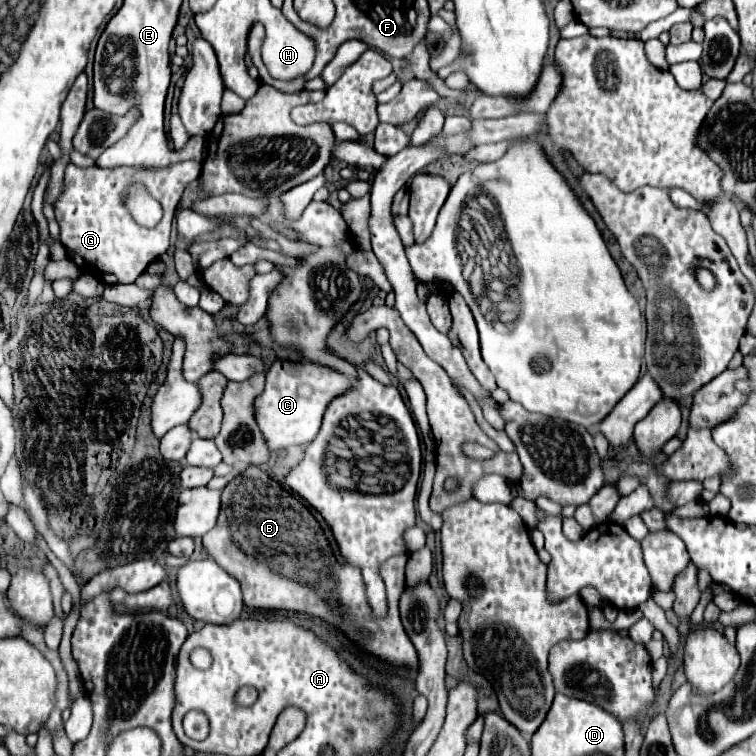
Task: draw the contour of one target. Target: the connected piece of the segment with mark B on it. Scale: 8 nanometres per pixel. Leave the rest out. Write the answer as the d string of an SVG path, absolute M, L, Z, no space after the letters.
M249 467L223 489L219 521L203 535L203 547L209 557L241 583L247 607L285 609L319 617L349 635L361 651L377 657L381 663L397 669L419 669L417 651L399 619L399 595L405 589L407 557L391 557L379 565L387 587L389 615L387 619L373 617L365 599L361 569L335 557L315 515L263 469Z

